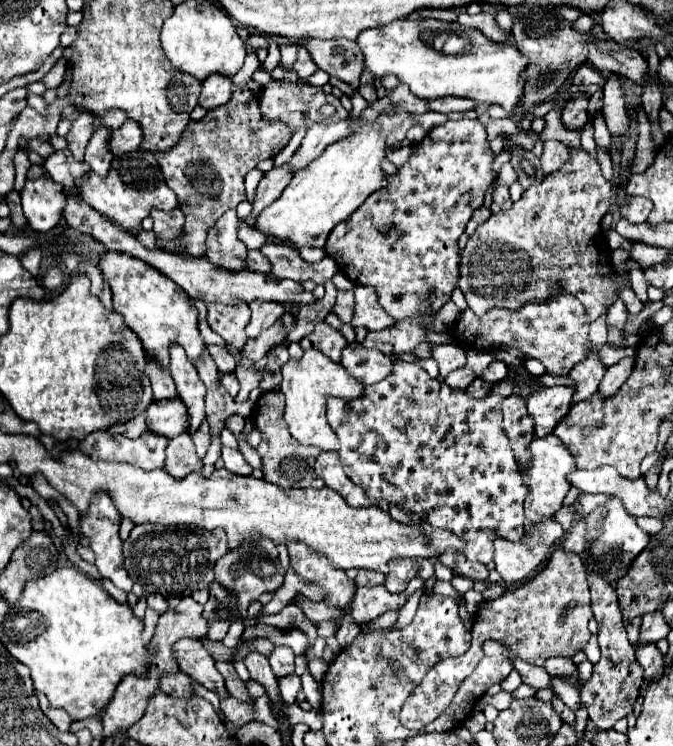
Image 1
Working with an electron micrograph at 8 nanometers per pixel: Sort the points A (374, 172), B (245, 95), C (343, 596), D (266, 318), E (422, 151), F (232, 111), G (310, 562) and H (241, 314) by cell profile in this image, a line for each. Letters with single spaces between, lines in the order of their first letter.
A
B F
C G
D
E
H

